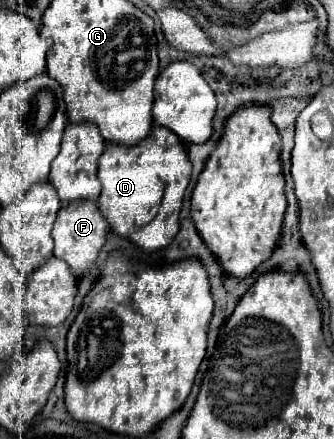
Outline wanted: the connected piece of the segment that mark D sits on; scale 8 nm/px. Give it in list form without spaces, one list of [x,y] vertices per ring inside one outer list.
[[[155,125],[137,147],[105,147],[99,159],[99,181],[103,183],[103,191],[97,199],[97,207],[109,221],[111,231],[115,231],[119,237],[129,239],[143,251],[163,249],[171,245],[173,237],[179,233],[179,213],[189,185],[189,175],[191,163],[185,145],[177,139],[177,135],[173,135],[173,131]]]

